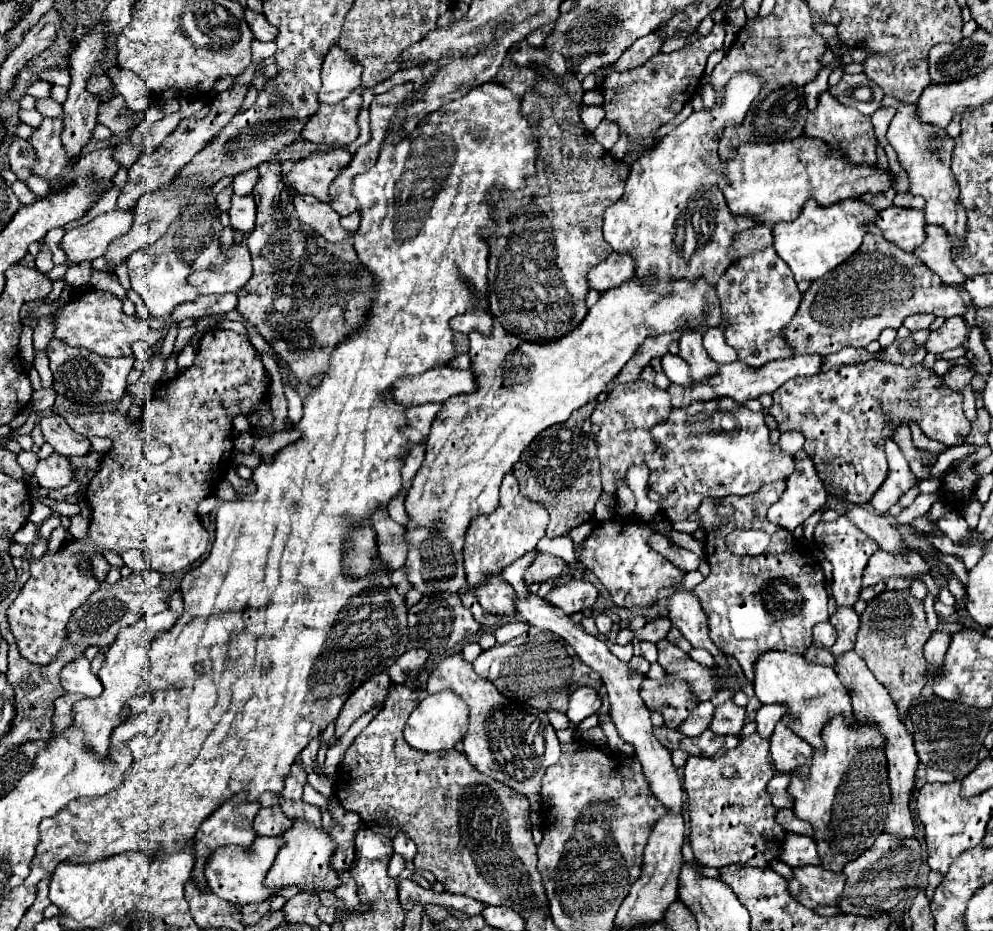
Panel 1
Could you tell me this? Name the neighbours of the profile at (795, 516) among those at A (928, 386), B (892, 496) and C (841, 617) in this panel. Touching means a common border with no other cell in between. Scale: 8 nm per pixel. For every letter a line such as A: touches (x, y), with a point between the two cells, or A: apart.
A: touches (816, 471)
B: apart
C: apart

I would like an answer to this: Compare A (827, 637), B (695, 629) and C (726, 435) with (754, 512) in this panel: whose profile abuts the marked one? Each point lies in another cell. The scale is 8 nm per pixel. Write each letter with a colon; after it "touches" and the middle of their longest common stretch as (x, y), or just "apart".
A: touches (815, 626)
B: touches (707, 625)
C: touches (760, 488)

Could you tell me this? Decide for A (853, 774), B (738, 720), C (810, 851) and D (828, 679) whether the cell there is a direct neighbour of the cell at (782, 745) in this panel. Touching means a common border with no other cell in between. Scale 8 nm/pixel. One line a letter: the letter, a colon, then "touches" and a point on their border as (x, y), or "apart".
A: touches (809, 769)
B: apart
C: apart
D: touches (796, 733)

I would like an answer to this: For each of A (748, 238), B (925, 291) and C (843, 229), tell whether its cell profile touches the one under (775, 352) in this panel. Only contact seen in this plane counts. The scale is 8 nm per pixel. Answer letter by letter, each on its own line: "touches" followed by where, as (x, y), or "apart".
A: touches (753, 251)
B: touches (789, 323)
C: touches (784, 263)

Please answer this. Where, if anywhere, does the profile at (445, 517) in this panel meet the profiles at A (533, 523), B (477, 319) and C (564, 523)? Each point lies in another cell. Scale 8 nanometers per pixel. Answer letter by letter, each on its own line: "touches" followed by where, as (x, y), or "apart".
A: touches (470, 524)
B: touches (480, 331)
C: touches (540, 434)

